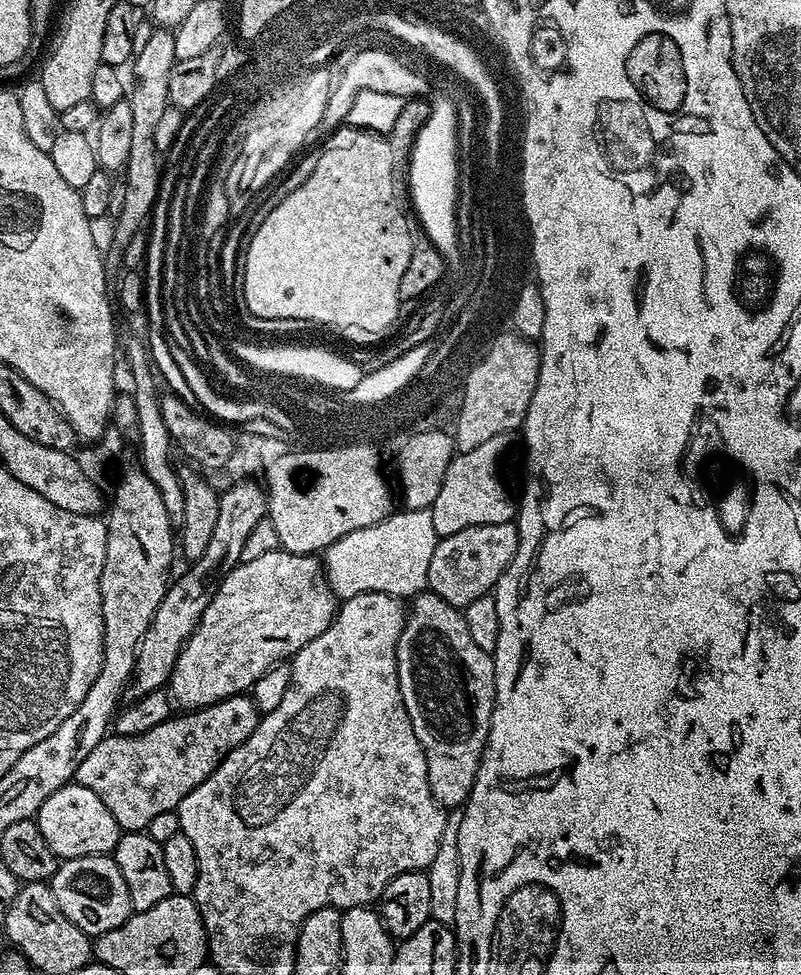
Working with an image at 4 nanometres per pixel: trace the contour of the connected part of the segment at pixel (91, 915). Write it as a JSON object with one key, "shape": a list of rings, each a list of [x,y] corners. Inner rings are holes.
{"shape":[[[111,855],[83,856],[73,860],[65,860],[57,867],[50,881],[54,902],[58,902],[58,910],[90,937],[98,937],[122,926],[132,915],[130,890],[126,890],[126,882],[122,878],[122,870],[118,870],[115,859]]]}

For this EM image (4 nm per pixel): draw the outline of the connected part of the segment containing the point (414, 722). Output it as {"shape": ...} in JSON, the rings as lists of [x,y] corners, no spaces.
{"shape":[[[425,590],[419,596],[411,597],[407,605],[404,625],[396,643],[396,673],[410,726],[414,726],[414,734],[426,754],[430,794],[441,808],[459,809],[467,802],[476,781],[496,705],[496,662],[493,653],[482,650],[482,646],[470,638],[470,629],[466,627],[461,609],[438,598],[431,590]]]}

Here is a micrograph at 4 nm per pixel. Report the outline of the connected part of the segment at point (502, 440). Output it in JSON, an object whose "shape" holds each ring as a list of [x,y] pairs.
{"shape":[[[508,434],[495,436],[490,438],[490,442],[482,442],[482,446],[470,452],[461,452],[453,458],[446,470],[446,478],[442,478],[442,490],[438,490],[438,498],[434,498],[430,509],[437,537],[458,534],[458,530],[466,530],[466,526],[515,521],[518,496],[514,488],[512,492],[508,476],[504,473],[512,439]]]}

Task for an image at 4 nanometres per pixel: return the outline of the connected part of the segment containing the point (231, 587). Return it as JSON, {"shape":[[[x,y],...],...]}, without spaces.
{"shape":[[[277,550],[254,558],[254,562],[241,562],[229,567],[224,581],[215,585],[206,614],[198,622],[188,643],[178,654],[176,665],[166,685],[170,700],[180,710],[195,710],[216,704],[228,696],[247,693],[258,678],[273,664],[291,661],[306,642],[318,638],[336,616],[337,597],[328,587],[324,566],[319,555],[303,556]]]}

